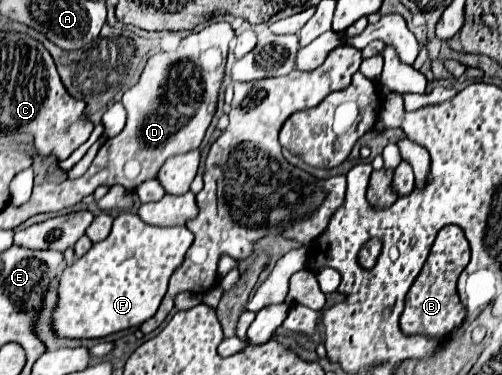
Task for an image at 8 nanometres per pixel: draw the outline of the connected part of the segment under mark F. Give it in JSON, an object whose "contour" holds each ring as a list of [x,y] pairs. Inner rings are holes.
{"contour":[[[136,214],[116,216],[110,236],[94,244],[58,276],[58,302],[52,314],[56,338],[96,340],[152,318],[166,294],[170,274],[182,264],[192,240],[194,236],[186,226],[158,228],[146,226]]]}

